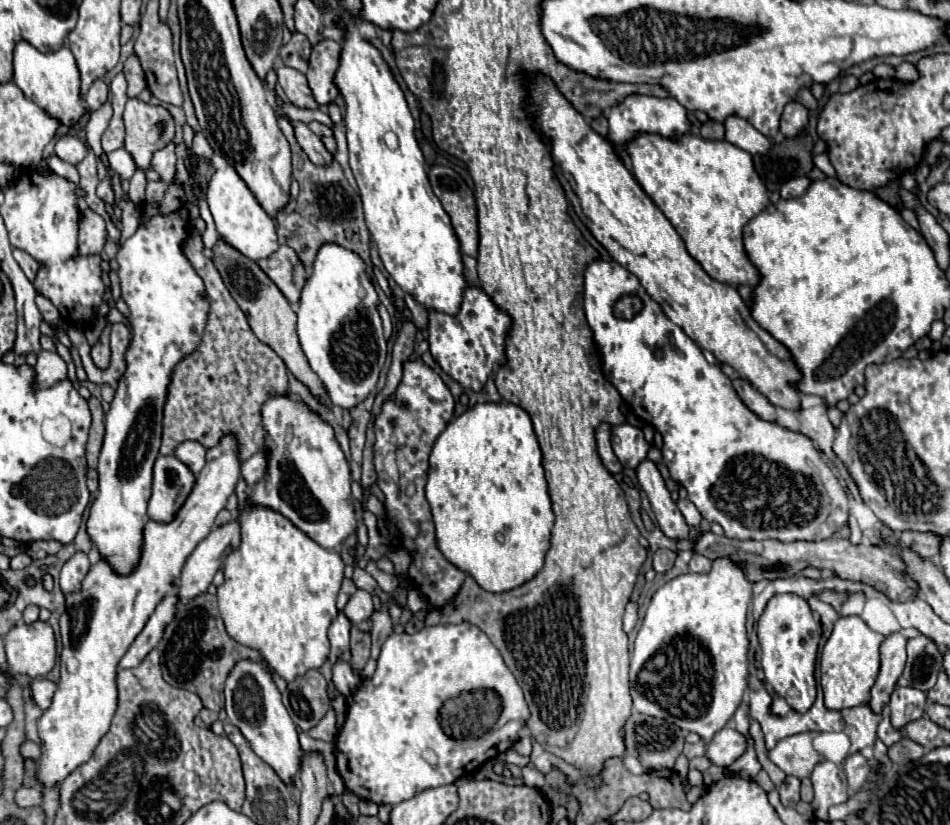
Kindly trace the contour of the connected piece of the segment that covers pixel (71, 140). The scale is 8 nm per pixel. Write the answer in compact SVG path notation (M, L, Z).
M68 134L68 136L62 136L56 146L54 146L54 154L64 160L64 162L70 162L70 164L78 164L84 160L86 156L86 142L84 140L78 140L76 136Z

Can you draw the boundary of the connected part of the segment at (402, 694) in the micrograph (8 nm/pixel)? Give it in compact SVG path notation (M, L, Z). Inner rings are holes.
M438 624L424 626L416 634L392 634L382 646L374 676L362 680L350 700L344 726L340 728L336 740L336 768L344 786L358 798L396 806L416 796L424 788L452 784L458 778L472 774L472 770L482 766L486 760L506 752L518 738L518 730L526 724L528 716L530 712L516 678L506 668L498 648L474 624ZM468 688L496 688L496 692L504 696L504 712L500 712L500 720L484 736L448 740L440 720L436 720L436 712L440 712L440 704L448 700L448 696L456 696L456 692L468 692Z

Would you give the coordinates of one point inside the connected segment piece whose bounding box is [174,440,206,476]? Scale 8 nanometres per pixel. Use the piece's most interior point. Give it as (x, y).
(192, 454)

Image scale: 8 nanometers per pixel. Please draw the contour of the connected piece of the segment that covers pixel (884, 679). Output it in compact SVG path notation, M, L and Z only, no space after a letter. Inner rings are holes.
M900 634L888 636L888 640L884 640L884 644L880 646L880 654L880 672L866 704L872 704L872 712L882 714L906 664L906 638L902 638Z

